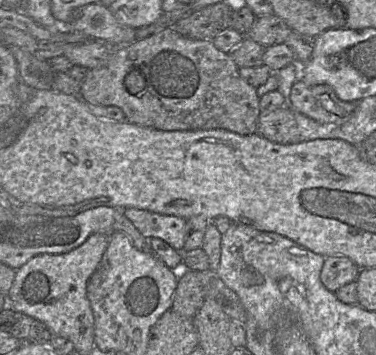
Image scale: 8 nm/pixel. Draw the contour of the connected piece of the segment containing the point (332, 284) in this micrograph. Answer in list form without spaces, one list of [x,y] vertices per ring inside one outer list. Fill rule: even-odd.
[[[346,256],[326,257],[320,273],[320,280],[326,289],[335,293],[344,285],[354,282],[360,268]]]

